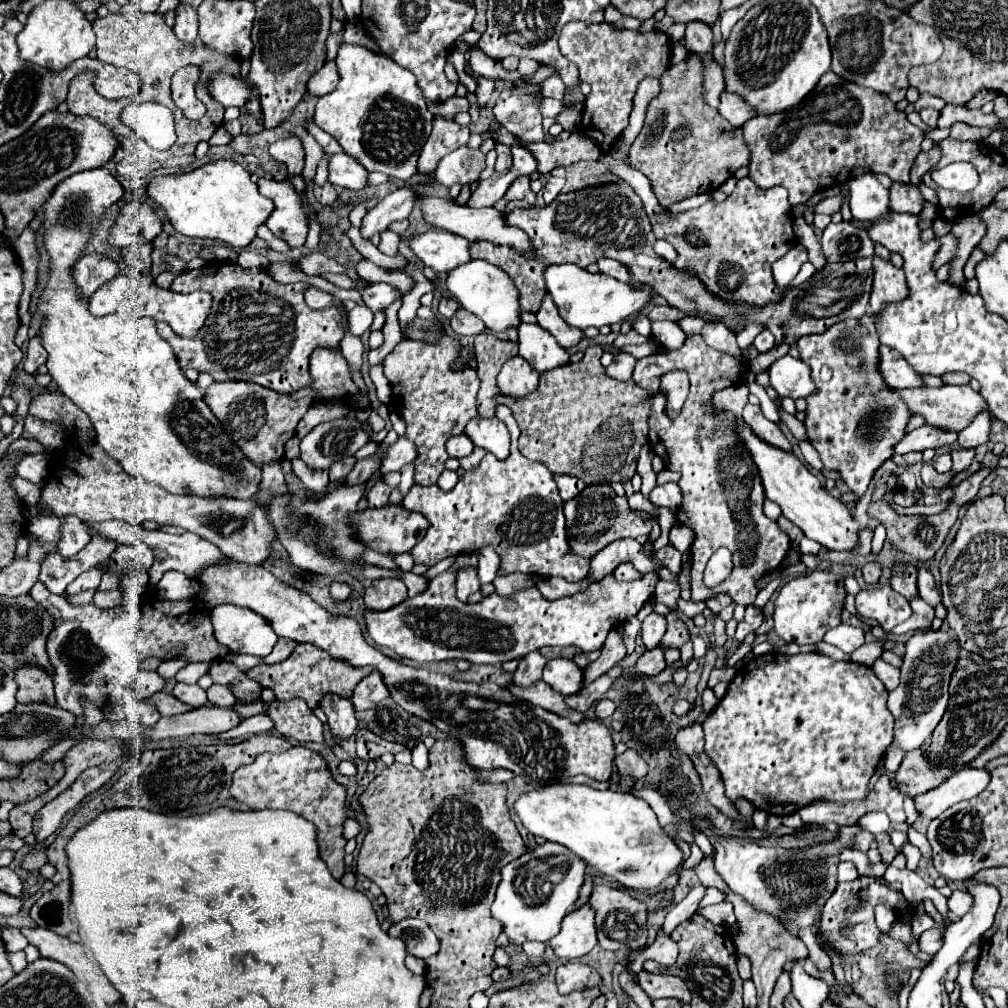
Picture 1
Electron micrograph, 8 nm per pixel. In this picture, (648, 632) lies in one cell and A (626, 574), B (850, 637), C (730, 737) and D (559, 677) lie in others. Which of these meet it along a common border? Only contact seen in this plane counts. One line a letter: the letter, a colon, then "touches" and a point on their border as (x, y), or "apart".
A: apart
B: apart
C: apart
D: apart

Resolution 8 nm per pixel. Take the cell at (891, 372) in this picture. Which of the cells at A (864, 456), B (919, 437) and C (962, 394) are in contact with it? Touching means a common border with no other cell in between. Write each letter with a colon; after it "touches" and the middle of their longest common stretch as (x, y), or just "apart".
A: touches (878, 370)
B: apart
C: touches (905, 387)

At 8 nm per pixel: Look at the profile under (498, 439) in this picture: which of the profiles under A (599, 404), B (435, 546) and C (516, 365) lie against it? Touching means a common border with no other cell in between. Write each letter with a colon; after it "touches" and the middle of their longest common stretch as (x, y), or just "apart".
A: touches (486, 417)
B: touches (510, 440)
C: apart

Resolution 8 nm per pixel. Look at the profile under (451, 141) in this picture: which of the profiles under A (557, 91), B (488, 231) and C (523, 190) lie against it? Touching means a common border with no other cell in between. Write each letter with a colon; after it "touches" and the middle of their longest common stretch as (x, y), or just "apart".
A: apart
B: apart
C: apart

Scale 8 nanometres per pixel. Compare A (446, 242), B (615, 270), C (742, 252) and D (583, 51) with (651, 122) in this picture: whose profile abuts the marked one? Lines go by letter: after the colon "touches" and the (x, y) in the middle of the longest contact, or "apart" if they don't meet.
A: apart
B: apart
C: touches (649, 182)
D: touches (664, 70)

